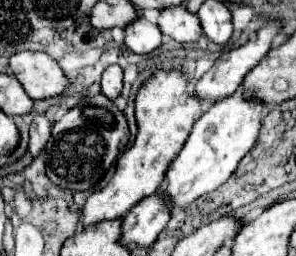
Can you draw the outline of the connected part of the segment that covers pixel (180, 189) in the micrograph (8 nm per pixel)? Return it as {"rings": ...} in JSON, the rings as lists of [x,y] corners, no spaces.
{"rings":[[[236,90],[232,96],[216,102],[196,120],[184,148],[166,170],[166,190],[162,188],[162,194],[170,198],[172,206],[186,208],[200,196],[222,186],[232,176],[238,162],[258,140],[262,108],[264,106],[260,102],[248,102],[242,98],[242,90]]]}

